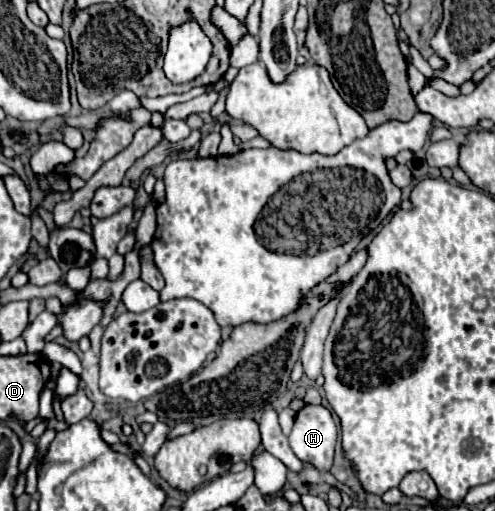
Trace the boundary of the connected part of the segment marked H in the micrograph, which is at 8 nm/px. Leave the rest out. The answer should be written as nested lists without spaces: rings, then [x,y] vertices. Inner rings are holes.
[[[305,406],[297,412],[289,446],[301,462],[313,464],[319,472],[327,472],[333,464],[335,442],[337,426],[327,408]]]

